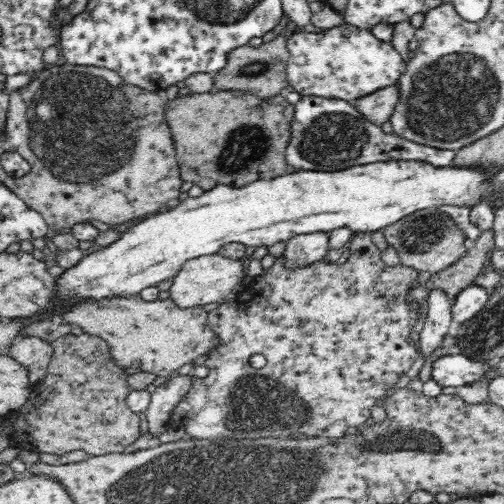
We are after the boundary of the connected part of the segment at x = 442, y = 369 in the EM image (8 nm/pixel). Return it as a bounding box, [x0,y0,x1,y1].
[431,350,495,389]

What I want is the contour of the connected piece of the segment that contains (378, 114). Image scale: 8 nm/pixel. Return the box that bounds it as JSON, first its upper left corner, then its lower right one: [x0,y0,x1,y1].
[353,84,400,126]

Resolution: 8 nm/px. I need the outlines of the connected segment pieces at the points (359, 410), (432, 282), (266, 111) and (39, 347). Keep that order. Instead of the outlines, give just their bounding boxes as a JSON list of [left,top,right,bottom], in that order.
[[168,232,420,440],[420,229,495,302],[164,90,294,191],[9,336,52,384]]

